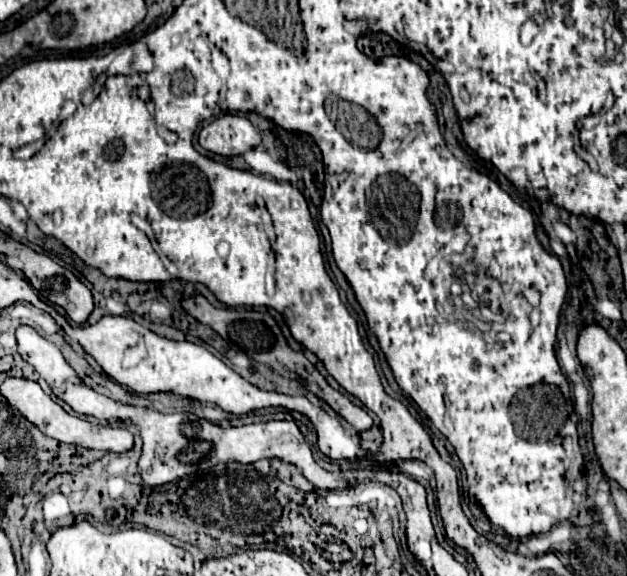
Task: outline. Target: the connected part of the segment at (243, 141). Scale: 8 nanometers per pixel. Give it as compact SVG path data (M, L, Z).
M224 115L202 127L198 141L204 149L232 157L232 155L242 155L248 149L254 149L260 145L260 131L240 115Z

